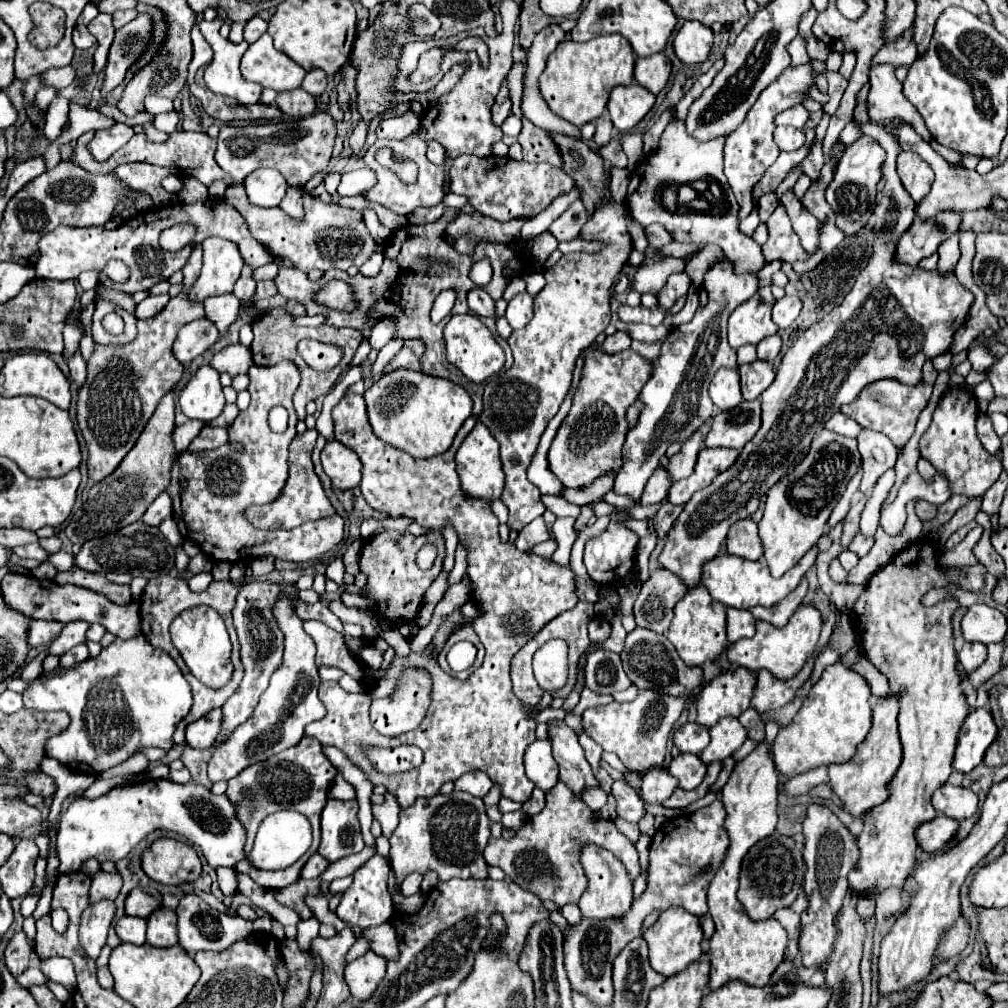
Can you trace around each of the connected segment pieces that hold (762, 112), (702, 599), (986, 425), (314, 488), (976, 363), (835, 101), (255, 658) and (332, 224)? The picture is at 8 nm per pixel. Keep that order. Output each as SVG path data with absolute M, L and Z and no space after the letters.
M801 65L801 67L789 67L781 73L781 77L777 81L773 81L761 95L759 99L753 103L751 111L747 113L745 121L727 137L725 143L725 175L729 179L729 185L737 197L739 207L739 221L745 219L751 211L753 211L753 201L751 201L751 191L755 187L755 183L763 177L763 173L767 171L767 167L771 167L779 155L779 149L773 141L773 117L793 105L799 105L807 95L807 85L815 83L815 77L811 73L811 65Z
M699 583L697 587L689 589L685 597L675 605L673 619L669 625L669 641L677 649L679 657L691 667L703 667L705 663L717 661L719 655L727 649L727 617L723 603L711 599L709 591Z
M979 415L977 417L977 437L981 441L981 445L985 447L987 453L995 455L1001 449L1001 441L997 437L997 433L991 427L991 419L987 415Z
M307 429L303 435L297 435L291 441L289 447L289 479L283 487L283 491L279 493L279 497L273 503L267 505L251 505L245 511L245 517L259 529L265 531L273 531L273 529L293 529L305 521L315 521L321 517L329 517L335 513L331 501L327 499L323 485L313 469L313 461L311 461L311 451L315 447L317 441L317 429Z
M975 345L975 347L969 351L969 361L971 361L971 365L973 365L973 371L985 373L993 363L999 361L999 357L993 355L989 349L985 349L983 345Z
M829 70L822 72L815 71L815 74L823 74L827 78L827 81L829 81L829 101L825 103L823 111L827 111L827 113L833 115L835 109L837 109L837 105L839 105L839 101L841 101L841 97L843 97L843 91L847 89L847 79L841 73Z
M249 581L249 583L245 583L239 589L237 603L233 607L233 623L235 623L239 643L241 643L239 653L241 653L241 661L243 661L243 667L245 667L245 675L243 675L243 681L241 681L239 689L223 705L223 731L221 731L219 739L217 739L217 743L223 741L237 725L247 721L247 717L253 713L253 709L259 703L261 693L267 689L271 673L275 673L279 669L279 663L283 661L283 631L279 631L277 619L273 615L273 607L275 607L279 597L287 597L293 603L293 609L297 611L297 615L303 621L315 619L315 621L321 621L327 627L339 631L343 641L345 641L345 647L347 647L349 655L357 657L359 651L365 647L365 639L353 637L353 635L343 631L343 621L327 605L323 605L323 603L311 605L311 603L301 601L299 599L299 589L297 589L295 583L275 583L275 581Z
M235 183L227 187L225 201L231 203L247 221L249 231L257 241L261 241L267 251L275 259L289 259L299 271L311 271L311 269L347 269L351 265L361 267L369 255L375 251L377 243L369 235L369 231L363 225L363 217L359 211L335 205L335 203L321 203L311 193L303 191L303 219L291 219L285 215L279 207L255 207L249 203L243 183Z

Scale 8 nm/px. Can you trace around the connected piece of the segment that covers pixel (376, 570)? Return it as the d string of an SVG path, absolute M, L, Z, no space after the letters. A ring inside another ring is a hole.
M393 531L393 541L391 541L389 533L381 533L381 535L373 537L371 541L367 541L361 549L361 571L367 575L367 587L369 587L367 595L375 601L377 611L383 617L387 617L389 623L413 621L417 617L425 589L435 581L435 577L441 571L443 557L445 557L445 545L443 545L443 537L439 533L415 537L409 533ZM427 543L435 543L437 559L429 571L421 571L415 563L415 555ZM391 553L393 553L393 559L391 559Z

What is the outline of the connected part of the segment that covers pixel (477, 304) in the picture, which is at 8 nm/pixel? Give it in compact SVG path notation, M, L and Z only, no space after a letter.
M475 287L467 293L469 309L479 317L495 317L495 301L481 289Z

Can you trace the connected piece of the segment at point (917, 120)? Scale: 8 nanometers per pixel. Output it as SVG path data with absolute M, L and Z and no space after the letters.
M893 65L873 67L869 81L871 81L871 91L869 91L869 99L867 99L867 109L869 109L871 121L901 117L905 123L913 125L915 131L927 143L933 139L933 135L923 125L923 119L917 113L917 109L911 107L911 103L905 99L903 91L901 91L901 83L895 77Z

